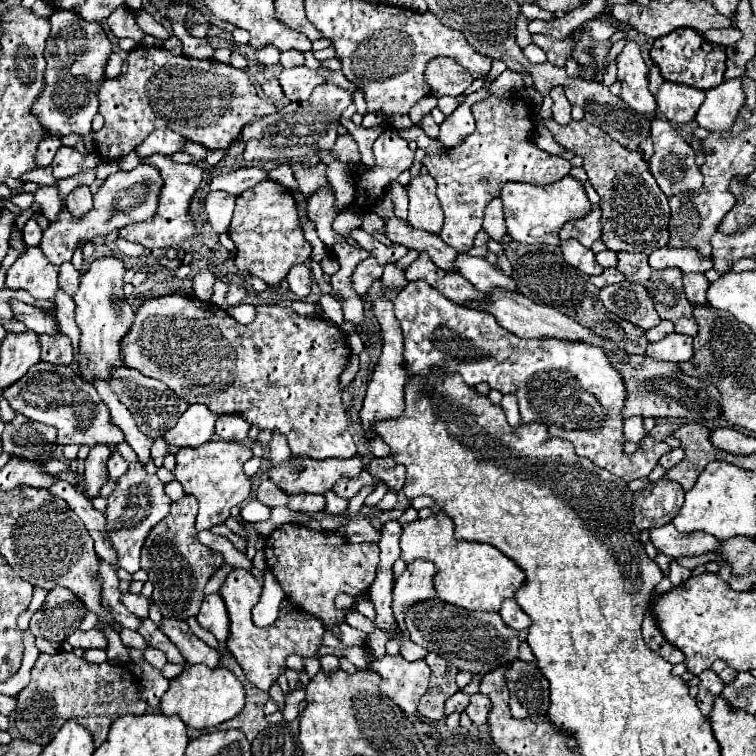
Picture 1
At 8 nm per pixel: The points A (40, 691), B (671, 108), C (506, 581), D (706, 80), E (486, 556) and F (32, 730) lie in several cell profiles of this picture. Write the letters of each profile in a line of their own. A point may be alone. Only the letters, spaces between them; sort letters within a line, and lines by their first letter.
A F
B
C E
D

